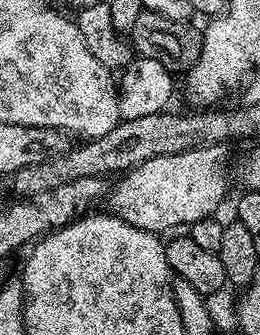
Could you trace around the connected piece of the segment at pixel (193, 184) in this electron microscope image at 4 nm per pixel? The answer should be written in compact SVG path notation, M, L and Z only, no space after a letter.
M224 145L218 147L195 147L192 151L183 151L177 155L155 155L146 161L142 161L137 167L132 167L129 171L123 172L115 180L117 183L113 187L111 184L106 195L107 210L138 229L157 233L172 230L172 232L175 232L177 229L190 225L194 221L213 218L217 214L216 210L219 209L220 202L224 199L224 194L228 191L228 171L230 175L228 149Z

